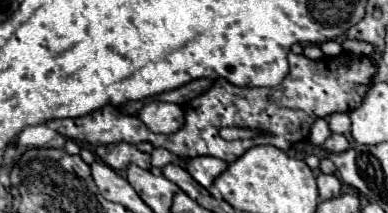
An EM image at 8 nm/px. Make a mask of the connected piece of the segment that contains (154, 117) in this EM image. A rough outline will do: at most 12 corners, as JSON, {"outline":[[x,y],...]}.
{"outline":[[151,101],[139,119],[153,133],[175,133],[185,113],[175,103]]}

